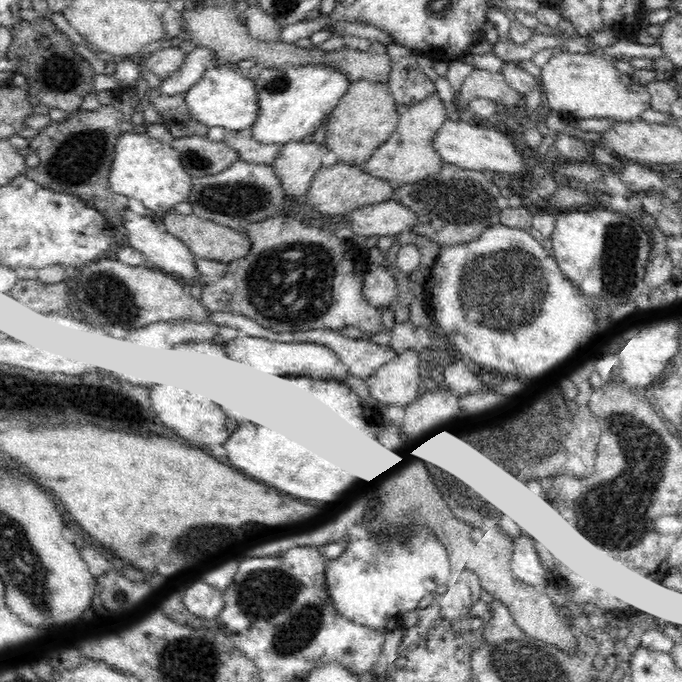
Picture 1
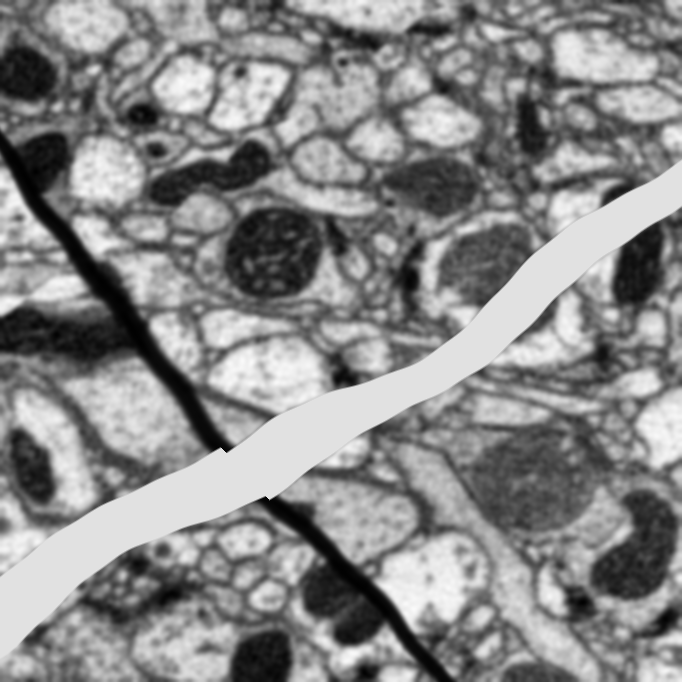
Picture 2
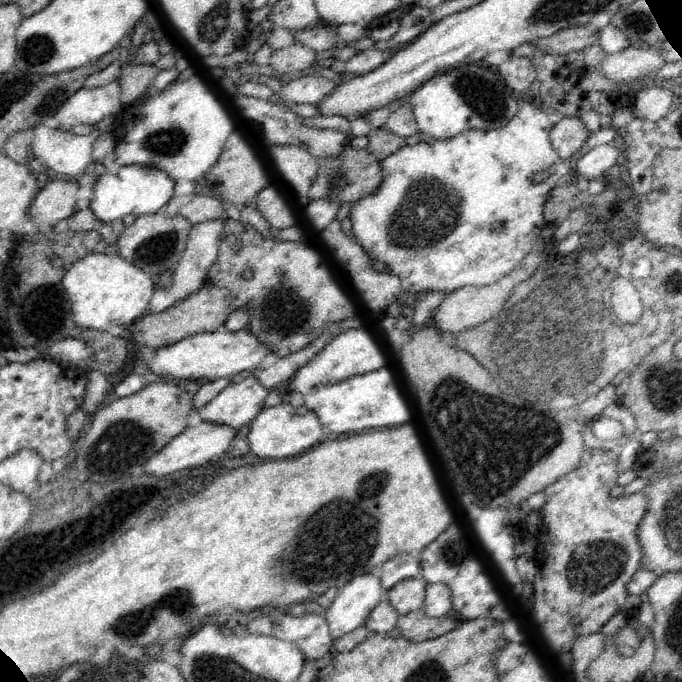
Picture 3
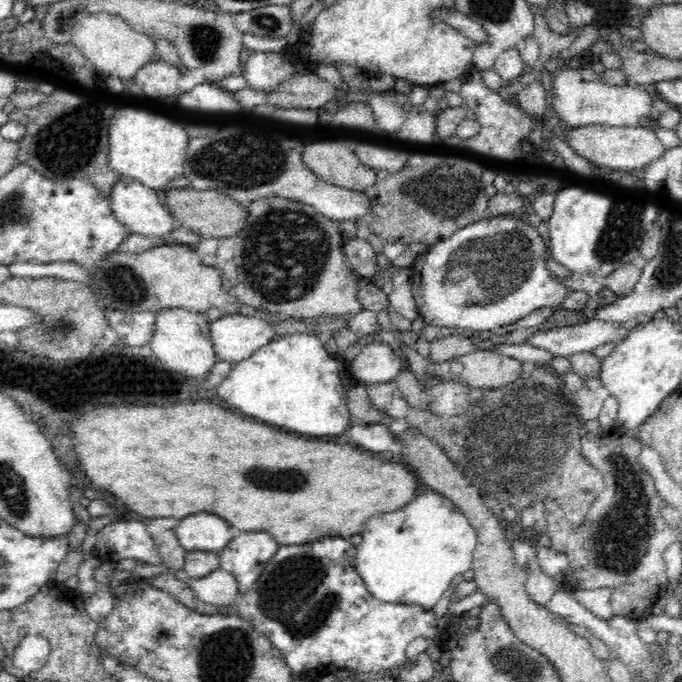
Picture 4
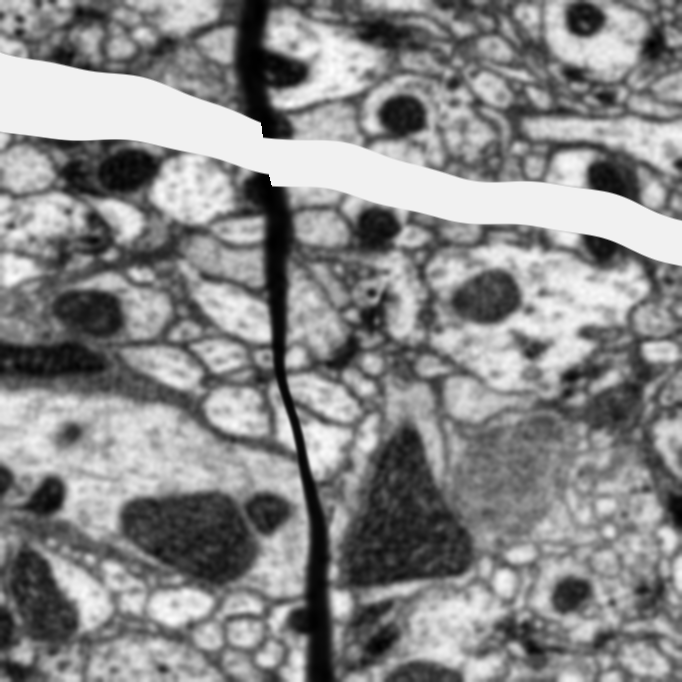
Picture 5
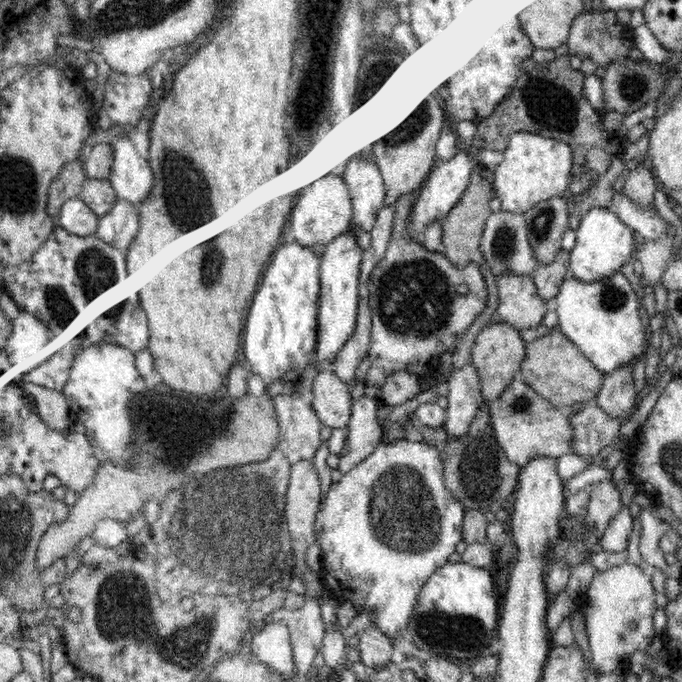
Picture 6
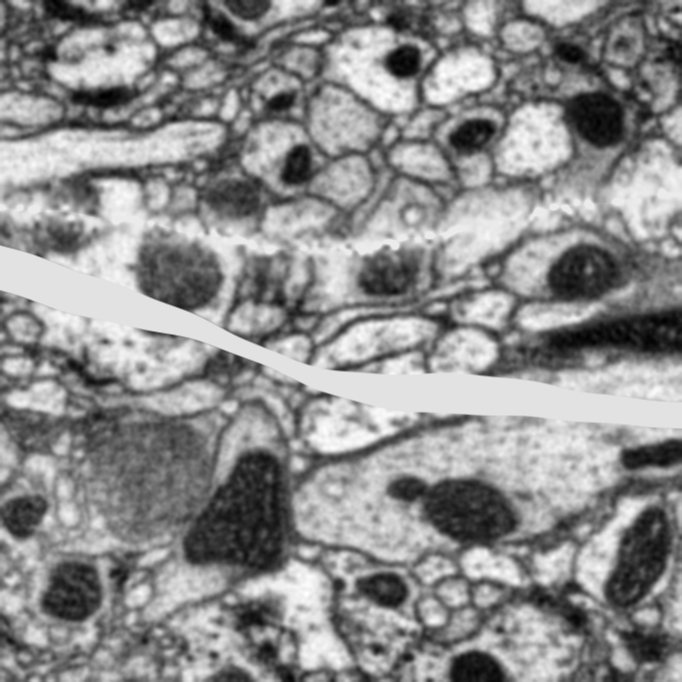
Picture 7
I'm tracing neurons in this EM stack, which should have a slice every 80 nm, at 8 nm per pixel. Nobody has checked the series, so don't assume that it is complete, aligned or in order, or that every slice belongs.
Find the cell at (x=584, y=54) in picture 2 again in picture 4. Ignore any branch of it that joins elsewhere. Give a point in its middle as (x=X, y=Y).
(x=578, y=95)

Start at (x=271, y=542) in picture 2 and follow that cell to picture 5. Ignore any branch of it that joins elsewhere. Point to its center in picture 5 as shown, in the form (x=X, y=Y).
(x=171, y=609)

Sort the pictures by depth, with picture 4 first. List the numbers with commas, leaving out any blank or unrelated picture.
4, 2, 1, 6, 7, 3, 5

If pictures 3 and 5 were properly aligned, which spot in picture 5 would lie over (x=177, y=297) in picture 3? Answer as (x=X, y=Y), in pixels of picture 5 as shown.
(x=240, y=239)

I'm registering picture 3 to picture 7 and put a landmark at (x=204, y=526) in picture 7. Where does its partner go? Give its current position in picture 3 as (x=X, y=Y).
(x=524, y=419)

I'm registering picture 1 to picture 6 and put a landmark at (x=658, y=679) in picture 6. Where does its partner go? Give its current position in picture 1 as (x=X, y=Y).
(x=650, y=49)

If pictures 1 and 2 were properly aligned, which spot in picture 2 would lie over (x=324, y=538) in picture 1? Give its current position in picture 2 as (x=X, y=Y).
(x=366, y=557)

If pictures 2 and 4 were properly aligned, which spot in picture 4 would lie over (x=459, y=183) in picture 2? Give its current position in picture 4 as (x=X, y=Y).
(x=469, y=187)

